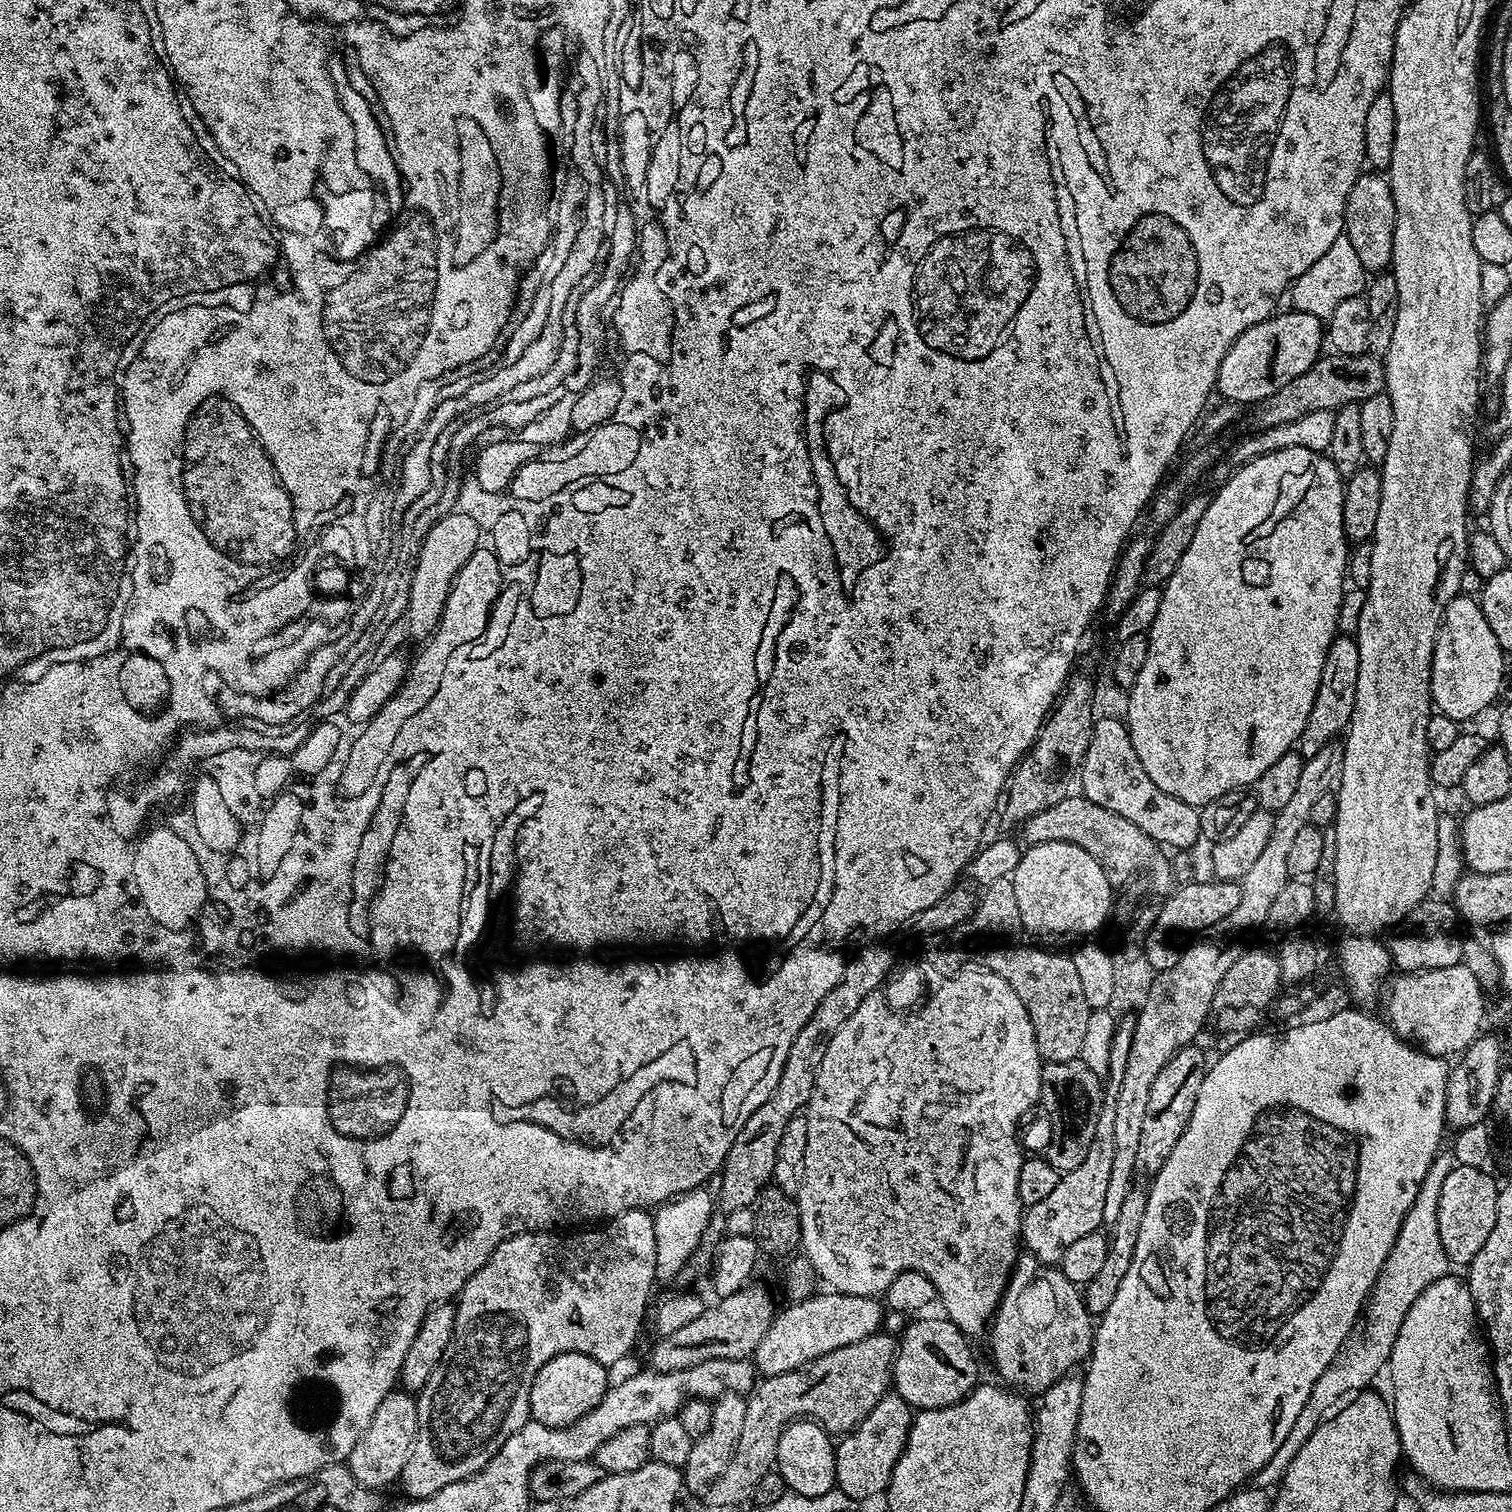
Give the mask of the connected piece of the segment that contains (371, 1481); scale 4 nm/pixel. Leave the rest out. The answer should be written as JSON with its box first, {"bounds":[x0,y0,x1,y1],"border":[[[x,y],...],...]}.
{"bounds":[347,1390,418,1490],"border":[[[393,1390],[382,1398],[382,1403],[378,1405],[378,1410],[374,1410],[374,1418],[370,1418],[370,1426],[354,1442],[354,1450],[350,1450],[347,1458],[347,1466],[350,1474],[358,1478],[358,1482],[367,1488],[384,1490],[387,1484],[392,1484],[403,1477],[406,1470],[406,1462],[410,1458],[410,1450],[414,1450],[414,1438],[418,1434],[418,1406],[416,1405],[416,1396],[411,1392],[403,1390]]]}

